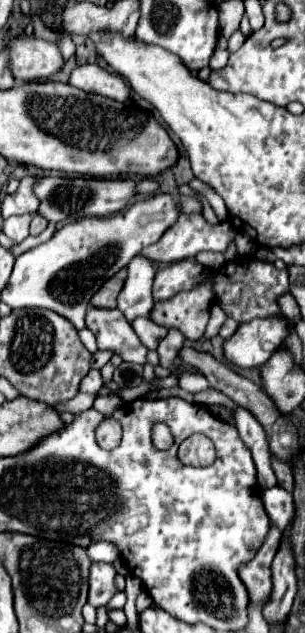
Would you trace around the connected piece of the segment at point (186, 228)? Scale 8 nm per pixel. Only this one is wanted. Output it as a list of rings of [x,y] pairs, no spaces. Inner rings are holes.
[[[182,213],[178,223],[174,227],[170,227],[158,243],[150,245],[148,249],[142,249],[140,255],[148,257],[150,261],[156,261],[156,263],[178,263],[178,261],[184,261],[184,259],[192,259],[202,251],[226,253],[228,245],[234,241],[234,237],[236,237],[236,231],[232,229],[230,223],[220,223],[216,227],[212,227],[212,225],[206,223],[206,219],[202,215]]]

